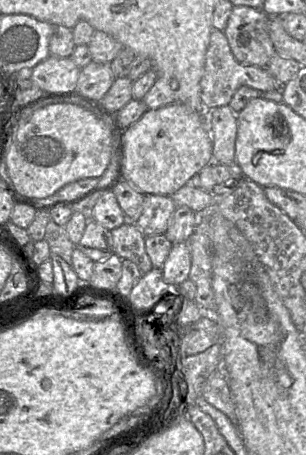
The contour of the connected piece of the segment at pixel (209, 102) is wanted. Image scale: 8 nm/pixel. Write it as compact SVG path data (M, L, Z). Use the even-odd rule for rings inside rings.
M212 29L205 55L204 74L200 81L201 100L206 111L226 106L241 86L248 86L260 92L281 88L276 79L266 68L245 65L234 57L229 42L223 31Z

